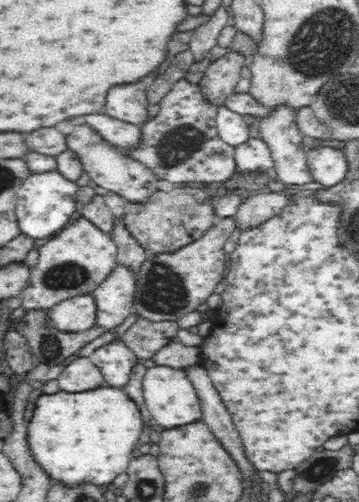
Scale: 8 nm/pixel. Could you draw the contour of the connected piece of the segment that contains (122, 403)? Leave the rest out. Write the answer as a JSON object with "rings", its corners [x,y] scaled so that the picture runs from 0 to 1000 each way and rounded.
{"rings":[[[304,769],[270,771],[259,777],[240,777],[223,783],[189,783],[181,779],[164,779],[145,785],[120,785],[97,801],[95,815],[89,819],[84,841],[78,847],[75,876],[81,878],[81,892],[92,910],[103,914],[109,926],[125,934],[125,940],[136,944],[148,958],[175,958],[187,966],[212,966],[220,962],[259,962],[276,968],[306,964],[318,952],[326,952],[331,944],[351,940],[365,916],[365,900],[376,896],[376,884],[387,880],[393,865],[398,865],[398,833],[387,823],[387,809],[365,795],[362,787],[351,783],[343,773],[320,773]]]}

